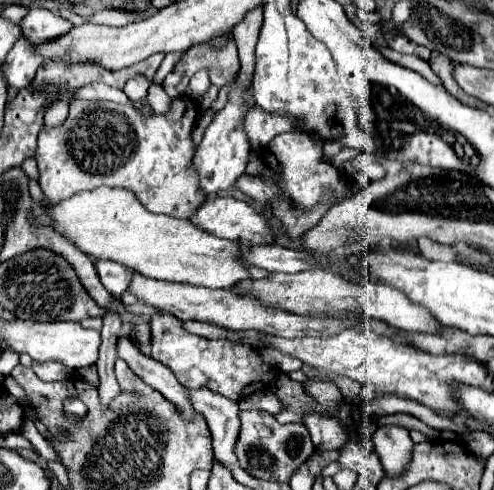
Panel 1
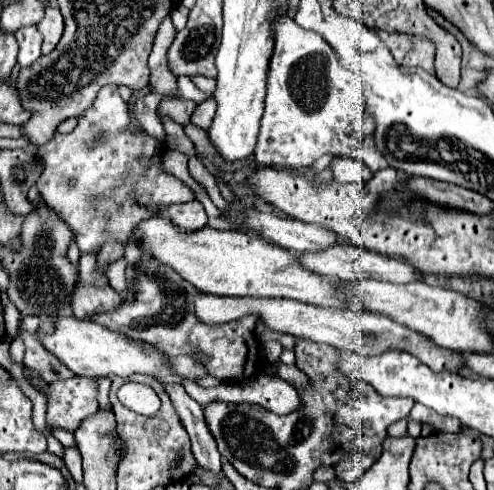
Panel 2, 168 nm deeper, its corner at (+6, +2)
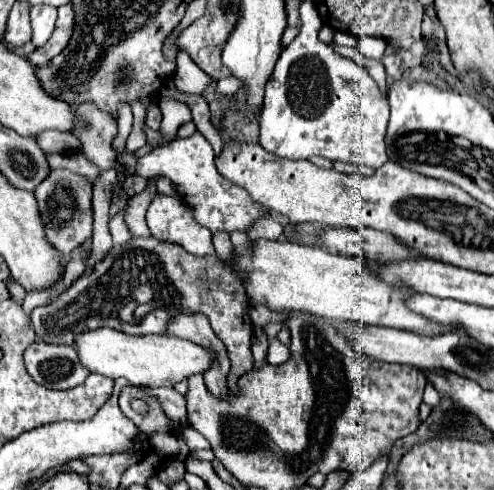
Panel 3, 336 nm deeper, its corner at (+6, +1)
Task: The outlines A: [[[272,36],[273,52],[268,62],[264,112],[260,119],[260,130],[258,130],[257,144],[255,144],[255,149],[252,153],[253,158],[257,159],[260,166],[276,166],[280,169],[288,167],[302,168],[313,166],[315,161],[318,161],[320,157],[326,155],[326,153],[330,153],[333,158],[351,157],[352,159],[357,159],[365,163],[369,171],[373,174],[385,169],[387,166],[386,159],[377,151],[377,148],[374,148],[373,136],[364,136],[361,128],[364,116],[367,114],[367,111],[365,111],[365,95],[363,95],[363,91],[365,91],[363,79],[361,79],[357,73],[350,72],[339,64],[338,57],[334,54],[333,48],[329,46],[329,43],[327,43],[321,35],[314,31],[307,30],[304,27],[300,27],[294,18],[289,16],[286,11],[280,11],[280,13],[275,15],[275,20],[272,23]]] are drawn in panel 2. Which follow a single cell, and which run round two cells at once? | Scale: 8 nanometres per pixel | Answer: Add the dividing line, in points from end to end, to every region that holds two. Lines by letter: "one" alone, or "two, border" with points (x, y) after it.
A: one

